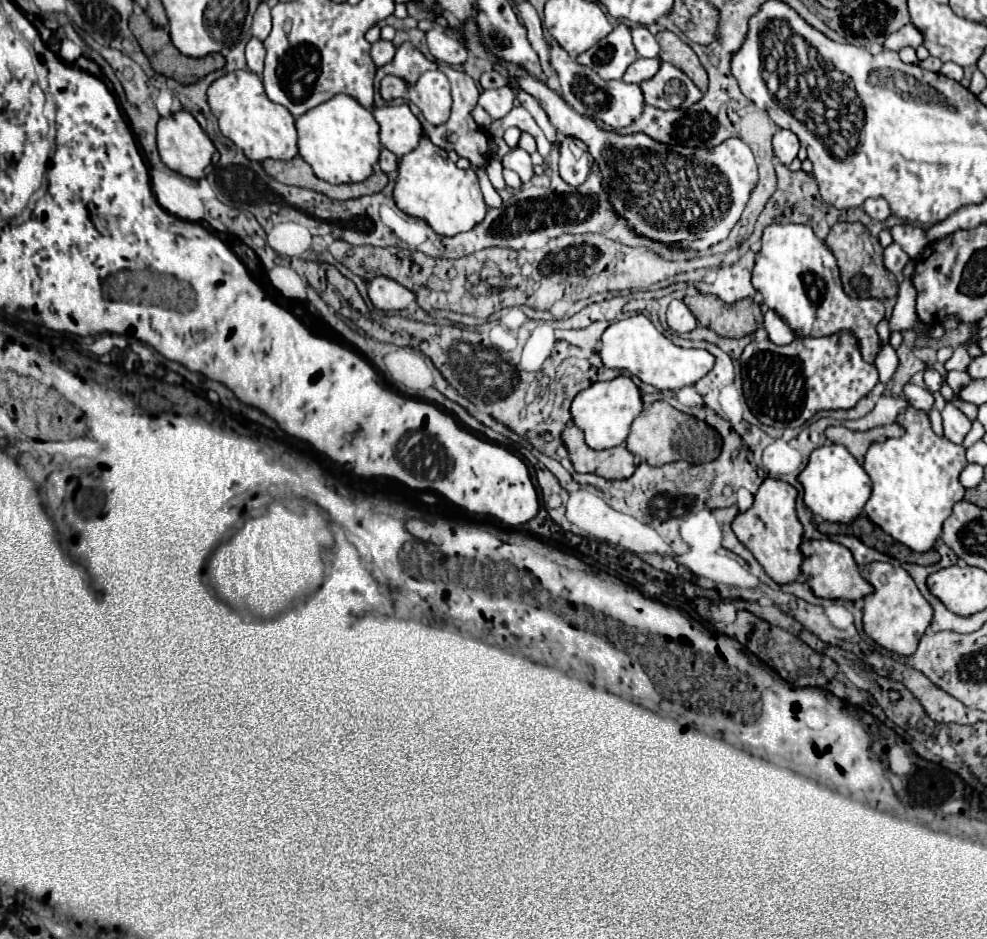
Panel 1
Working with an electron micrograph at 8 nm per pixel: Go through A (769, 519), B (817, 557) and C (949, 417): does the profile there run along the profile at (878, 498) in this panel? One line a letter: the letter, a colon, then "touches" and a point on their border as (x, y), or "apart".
A: apart
B: apart
C: touches (951, 440)

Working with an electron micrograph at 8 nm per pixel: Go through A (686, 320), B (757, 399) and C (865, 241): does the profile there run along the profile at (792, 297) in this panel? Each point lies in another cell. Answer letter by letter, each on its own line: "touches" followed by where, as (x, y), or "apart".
A: apart
B: touches (838, 332)
C: touches (841, 279)

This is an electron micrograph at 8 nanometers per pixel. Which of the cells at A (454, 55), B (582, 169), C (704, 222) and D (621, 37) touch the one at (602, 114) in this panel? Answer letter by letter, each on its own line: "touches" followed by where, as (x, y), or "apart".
A: apart
B: apart
C: touches (579, 112)
D: touches (597, 72)

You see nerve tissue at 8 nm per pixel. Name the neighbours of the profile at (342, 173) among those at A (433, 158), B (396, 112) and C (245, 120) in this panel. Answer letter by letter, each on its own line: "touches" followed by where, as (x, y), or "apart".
A: apart
B: touches (379, 127)
C: touches (297, 137)

